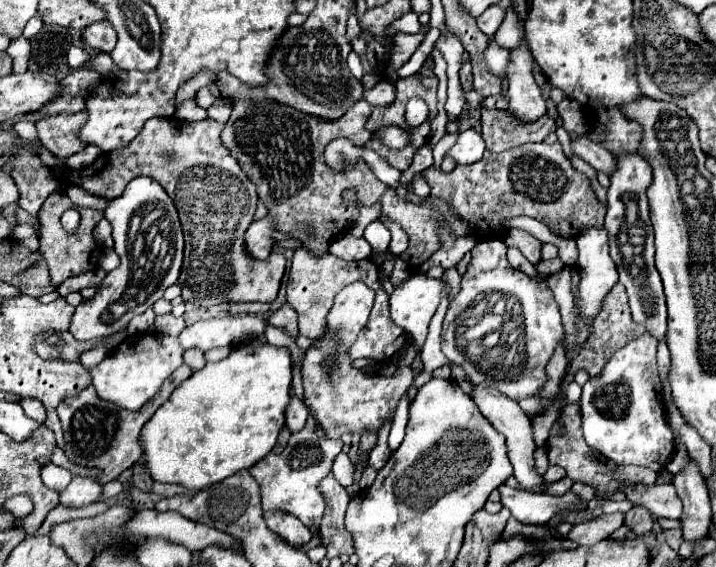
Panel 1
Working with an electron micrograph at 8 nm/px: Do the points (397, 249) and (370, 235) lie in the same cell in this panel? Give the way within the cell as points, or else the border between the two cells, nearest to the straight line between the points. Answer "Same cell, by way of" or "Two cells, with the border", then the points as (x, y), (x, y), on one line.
Two cells, with the border (379, 219), (382, 223), (385, 223), (385, 225), (387, 225), (387, 228), (391, 231), (391, 241), (388, 250)

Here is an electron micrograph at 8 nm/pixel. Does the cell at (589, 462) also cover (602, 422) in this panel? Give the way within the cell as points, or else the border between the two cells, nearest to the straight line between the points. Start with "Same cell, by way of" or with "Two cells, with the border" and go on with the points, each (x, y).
Two cells, with the border (580, 403), (582, 430), (585, 441), (600, 456), (606, 457), (618, 466), (648, 467), (658, 472)

